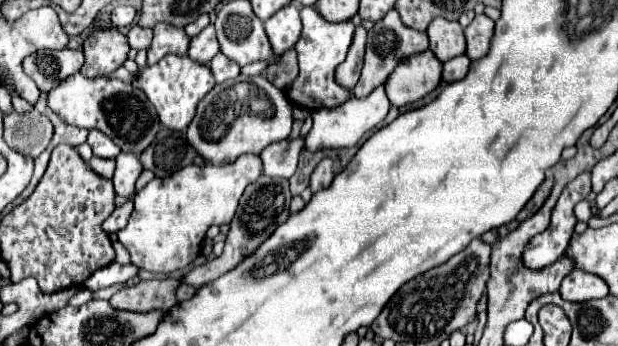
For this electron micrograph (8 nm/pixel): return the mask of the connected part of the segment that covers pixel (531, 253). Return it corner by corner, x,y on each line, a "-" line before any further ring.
580,173
570,185
564,187
562,195
558,197
554,209
552,209
552,217
550,217
550,225
546,227
546,231
542,231
540,235
532,237
524,249
524,265
530,267
530,269
540,269
540,267
546,267
550,265
552,261
560,259
566,249
568,249
568,241
572,239
572,233
574,233
574,225
578,223
576,215
574,215
574,205
582,199
588,197
588,193
592,191
592,183
590,183
590,173

